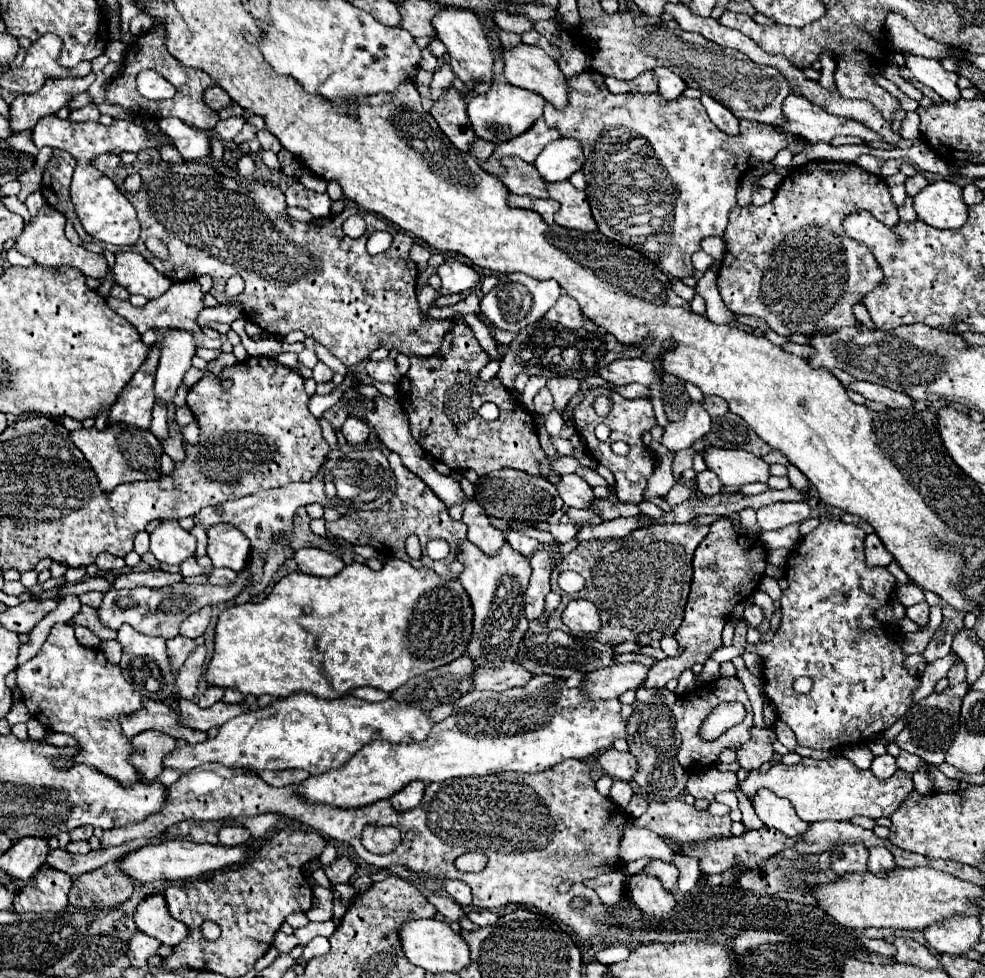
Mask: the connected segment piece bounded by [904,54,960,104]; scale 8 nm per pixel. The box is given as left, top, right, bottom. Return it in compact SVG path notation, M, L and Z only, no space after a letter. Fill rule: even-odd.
M904 54L904 58L906 58L906 66L916 76L918 82L936 90L946 102L956 104L960 100L958 74L946 72L938 60L928 60L928 58L912 56L912 54Z

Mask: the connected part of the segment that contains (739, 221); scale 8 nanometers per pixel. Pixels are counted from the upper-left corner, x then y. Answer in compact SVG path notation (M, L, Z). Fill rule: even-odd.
M808 162L798 166L778 186L774 200L764 206L734 206L730 210L730 222L722 236L726 254L718 272L718 290L724 304L742 316L756 316L766 322L776 334L832 334L844 326L860 326L854 316L854 304L860 304L868 292L872 292L883 279L882 268L872 252L846 238L842 232L842 220L854 210L868 210L885 225L892 227L900 222L896 206L892 204L886 182L856 164L846 162Z

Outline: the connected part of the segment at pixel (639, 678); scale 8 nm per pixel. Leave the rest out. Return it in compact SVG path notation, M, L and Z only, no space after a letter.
M640 662L612 664L590 672L582 686L588 694L594 696L594 700L618 698L626 690L636 690L638 686L642 686L648 676L648 670L650 666L644 666Z

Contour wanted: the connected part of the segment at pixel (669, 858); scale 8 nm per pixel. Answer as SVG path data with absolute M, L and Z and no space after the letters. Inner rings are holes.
M628 828L628 832L624 832L624 836L622 836L620 850L622 850L620 854L622 854L624 864L644 858L644 856L674 864L672 848L660 836L656 836L652 830Z

